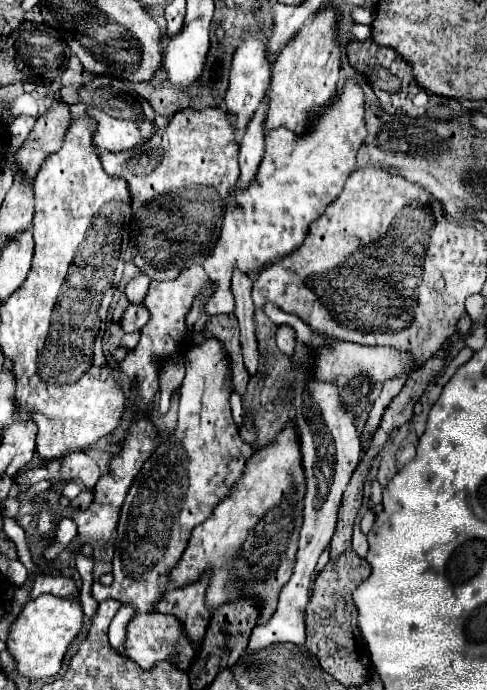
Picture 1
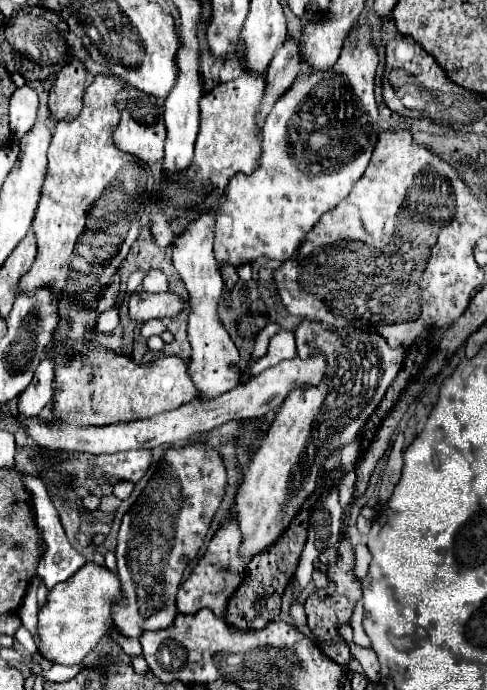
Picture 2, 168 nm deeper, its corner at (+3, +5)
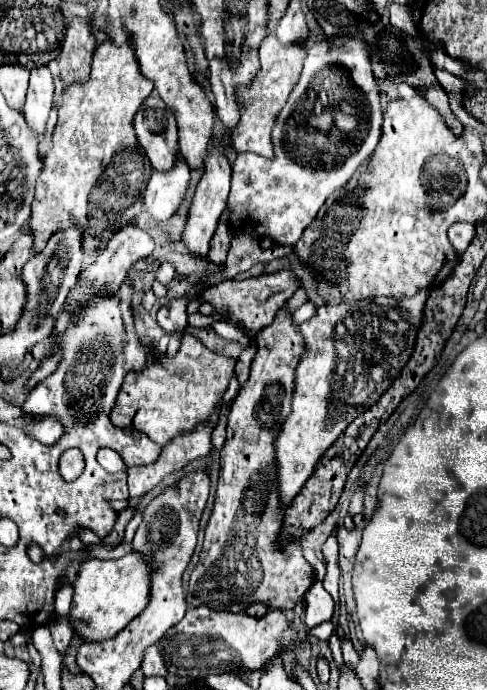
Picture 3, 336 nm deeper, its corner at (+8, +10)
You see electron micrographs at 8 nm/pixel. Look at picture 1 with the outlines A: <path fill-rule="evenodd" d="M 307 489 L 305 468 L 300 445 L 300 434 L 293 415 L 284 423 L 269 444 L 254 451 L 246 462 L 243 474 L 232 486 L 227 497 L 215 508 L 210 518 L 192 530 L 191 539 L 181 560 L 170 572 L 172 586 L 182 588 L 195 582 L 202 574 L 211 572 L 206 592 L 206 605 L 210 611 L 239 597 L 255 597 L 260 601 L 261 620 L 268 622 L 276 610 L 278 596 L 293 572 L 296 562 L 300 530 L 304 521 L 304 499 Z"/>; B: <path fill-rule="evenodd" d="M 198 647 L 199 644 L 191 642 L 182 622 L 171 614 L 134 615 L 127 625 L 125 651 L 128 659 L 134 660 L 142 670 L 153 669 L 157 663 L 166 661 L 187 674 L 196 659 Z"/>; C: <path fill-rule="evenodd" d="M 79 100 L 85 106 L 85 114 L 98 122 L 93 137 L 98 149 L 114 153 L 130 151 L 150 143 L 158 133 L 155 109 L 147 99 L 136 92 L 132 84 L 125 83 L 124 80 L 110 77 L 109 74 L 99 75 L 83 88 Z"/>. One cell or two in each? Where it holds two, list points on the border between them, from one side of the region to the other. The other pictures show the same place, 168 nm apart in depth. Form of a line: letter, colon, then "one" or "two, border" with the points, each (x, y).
A: one
B: one
C: one

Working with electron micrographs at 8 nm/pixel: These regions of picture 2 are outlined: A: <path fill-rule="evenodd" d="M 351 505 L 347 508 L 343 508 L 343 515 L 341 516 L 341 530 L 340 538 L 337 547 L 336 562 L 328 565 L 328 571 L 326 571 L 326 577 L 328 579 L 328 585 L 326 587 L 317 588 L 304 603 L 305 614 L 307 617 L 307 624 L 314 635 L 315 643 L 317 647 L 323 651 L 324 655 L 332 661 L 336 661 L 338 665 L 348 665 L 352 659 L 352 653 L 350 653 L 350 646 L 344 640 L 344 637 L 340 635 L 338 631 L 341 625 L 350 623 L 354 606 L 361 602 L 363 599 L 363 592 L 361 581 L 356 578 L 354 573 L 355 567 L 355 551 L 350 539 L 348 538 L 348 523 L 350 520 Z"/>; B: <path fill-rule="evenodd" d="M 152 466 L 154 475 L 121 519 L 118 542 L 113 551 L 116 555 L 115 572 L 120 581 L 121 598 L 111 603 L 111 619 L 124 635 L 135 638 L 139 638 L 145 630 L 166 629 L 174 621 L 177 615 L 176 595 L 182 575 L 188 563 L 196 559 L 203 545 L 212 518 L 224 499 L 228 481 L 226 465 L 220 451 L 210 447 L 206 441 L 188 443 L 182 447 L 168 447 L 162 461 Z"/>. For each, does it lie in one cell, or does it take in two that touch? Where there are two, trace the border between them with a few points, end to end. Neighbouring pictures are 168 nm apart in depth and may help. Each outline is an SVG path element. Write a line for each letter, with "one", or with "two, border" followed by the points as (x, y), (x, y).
A: one
B: one

